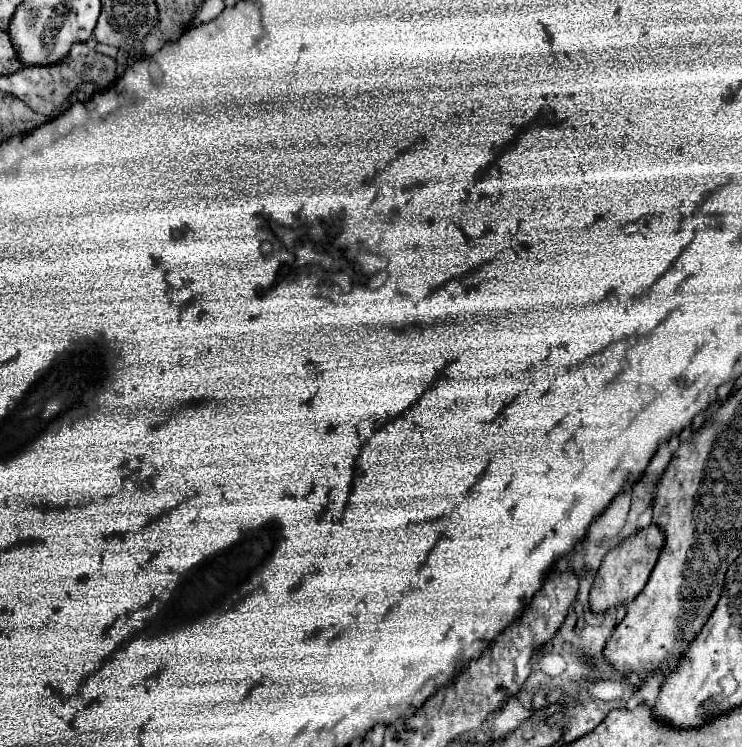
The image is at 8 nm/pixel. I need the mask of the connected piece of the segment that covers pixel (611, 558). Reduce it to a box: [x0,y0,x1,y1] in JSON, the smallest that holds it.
[590,527,664,611]

